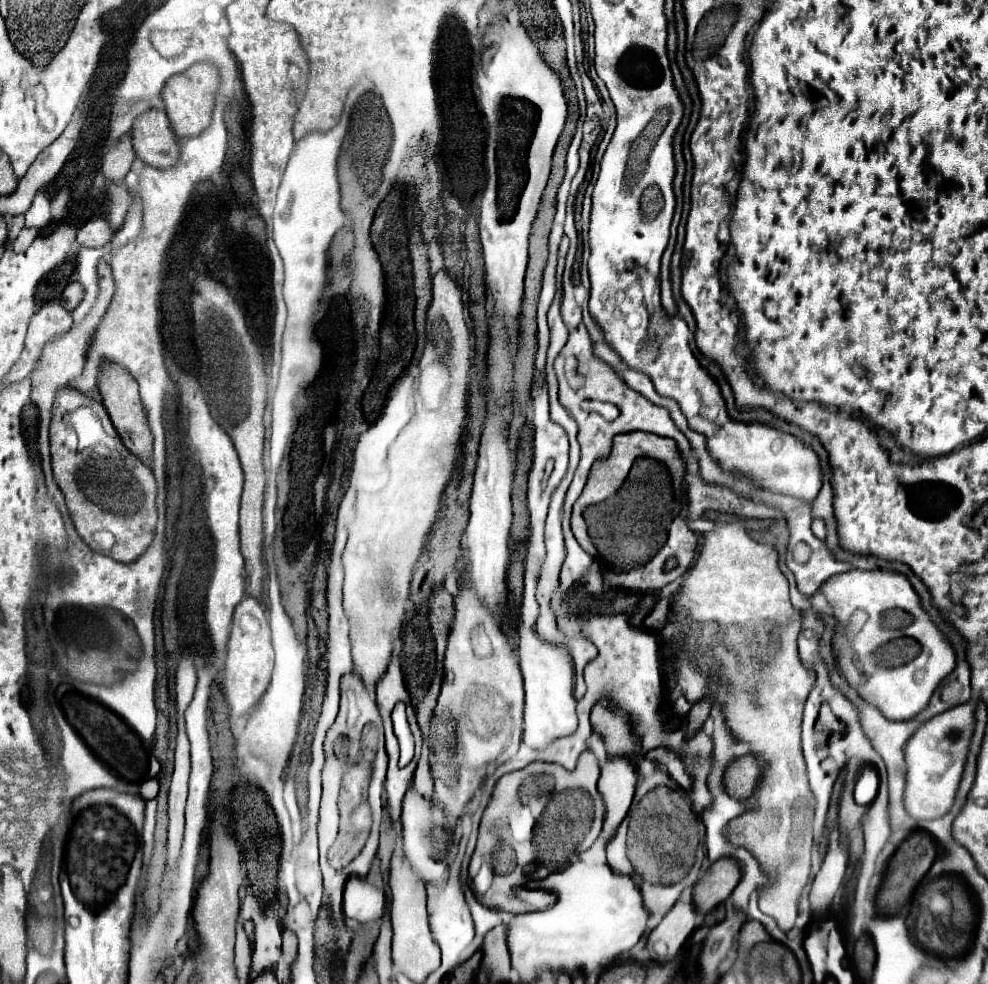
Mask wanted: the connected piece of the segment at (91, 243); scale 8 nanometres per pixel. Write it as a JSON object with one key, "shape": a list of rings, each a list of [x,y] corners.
{"shape":[[[97,217],[97,219],[89,219],[83,227],[79,227],[77,241],[85,247],[103,247],[113,237],[113,233],[115,229],[111,229],[105,219]]]}

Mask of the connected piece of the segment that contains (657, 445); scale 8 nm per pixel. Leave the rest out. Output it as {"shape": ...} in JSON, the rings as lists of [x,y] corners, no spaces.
{"shape":[[[633,431],[633,433],[623,433],[623,435],[615,435],[613,437],[613,449],[611,449],[611,455],[603,461],[597,461],[593,467],[591,467],[591,473],[589,473],[589,479],[585,483],[585,489],[581,493],[581,497],[575,501],[573,505],[573,513],[571,513],[571,529],[573,529],[573,535],[577,539],[577,543],[589,553],[595,557],[595,547],[591,543],[591,537],[587,533],[587,525],[585,525],[585,519],[583,519],[583,509],[589,507],[589,505],[595,505],[595,503],[601,503],[605,499],[609,499],[611,495],[615,495],[615,491],[623,485],[633,461],[637,457],[651,457],[651,459],[657,459],[663,467],[665,467],[665,473],[667,475],[679,475],[679,481],[683,481],[683,473],[685,473],[685,465],[679,457],[679,451],[677,451],[677,445],[675,441],[671,439],[663,439],[663,437],[657,437],[653,433],[645,433],[645,431]]]}

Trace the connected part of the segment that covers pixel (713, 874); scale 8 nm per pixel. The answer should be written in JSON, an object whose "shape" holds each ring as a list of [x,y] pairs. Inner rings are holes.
{"shape":[[[733,859],[715,861],[693,887],[697,915],[705,915],[725,901],[739,881],[739,865]]]}

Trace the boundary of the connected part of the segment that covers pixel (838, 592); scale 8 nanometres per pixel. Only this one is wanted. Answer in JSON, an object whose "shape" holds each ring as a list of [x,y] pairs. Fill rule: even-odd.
{"shape":[[[851,569],[847,573],[841,573],[839,577],[831,577],[827,583],[821,585],[819,593],[827,599],[827,605],[837,621],[837,625],[843,625],[841,629],[835,631],[831,645],[833,645],[833,655],[839,665],[839,671],[847,679],[847,683],[861,695],[863,701],[869,705],[877,707],[887,719],[893,721],[903,721],[915,717],[921,709],[927,707],[927,701],[931,699],[931,693],[939,687],[939,683],[955,669],[955,653],[949,641],[941,635],[941,631],[931,623],[929,615],[921,609],[919,597],[913,591],[911,583],[891,571],[857,571]],[[891,609],[901,609],[911,617],[909,625],[893,627],[893,623],[887,619],[887,611]],[[917,669],[925,669],[925,679],[921,683],[913,681],[913,673]]]}

